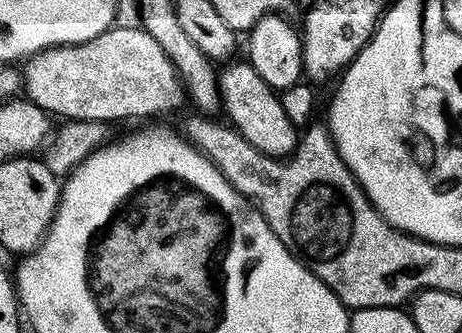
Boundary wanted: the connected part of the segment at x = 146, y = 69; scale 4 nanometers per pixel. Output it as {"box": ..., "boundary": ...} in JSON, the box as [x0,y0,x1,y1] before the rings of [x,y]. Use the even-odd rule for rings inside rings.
{"box":[21,24,185,124],"boundary":[[[115,24],[110,30],[93,36],[93,40],[72,46],[50,46],[26,59],[21,71],[26,97],[59,120],[114,124],[126,118],[155,118],[158,114],[177,109],[185,102],[183,81],[178,72],[169,56],[165,56],[161,44],[157,44],[157,40],[153,40],[153,36],[149,36],[142,25],[123,28]]]}

